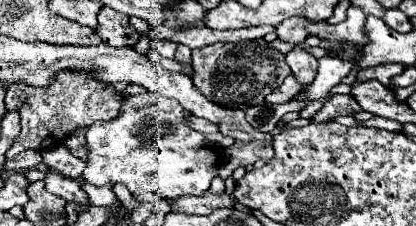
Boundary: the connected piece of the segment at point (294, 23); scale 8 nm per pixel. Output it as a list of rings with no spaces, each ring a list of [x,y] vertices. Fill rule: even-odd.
[[[292,16],[278,26],[278,36],[284,42],[304,42],[308,36],[318,36],[318,22],[310,22],[308,18]]]

